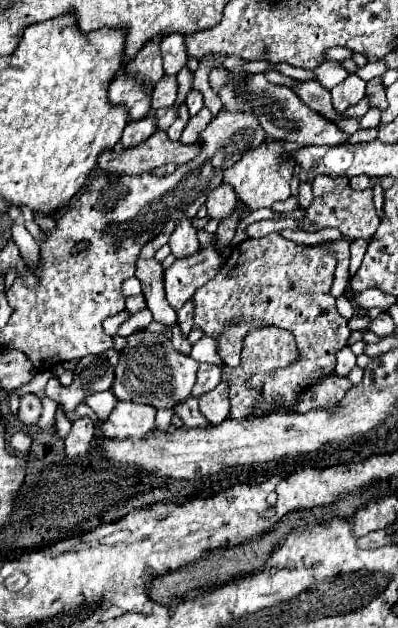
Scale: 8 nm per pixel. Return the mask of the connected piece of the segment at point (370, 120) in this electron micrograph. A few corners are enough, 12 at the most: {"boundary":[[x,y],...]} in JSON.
{"boundary":[[370,108],[360,119],[360,128],[376,128],[382,111]]}

